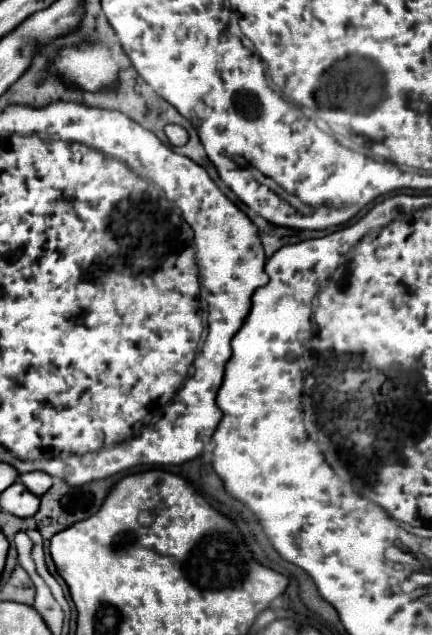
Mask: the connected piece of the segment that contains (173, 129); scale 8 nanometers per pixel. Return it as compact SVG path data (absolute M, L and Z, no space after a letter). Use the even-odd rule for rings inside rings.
M168 125L168 127L164 127L164 133L166 133L166 137L168 137L168 141L172 143L172 145L184 145L186 141L188 141L188 133L186 133L186 129L184 127L180 127L180 125Z

